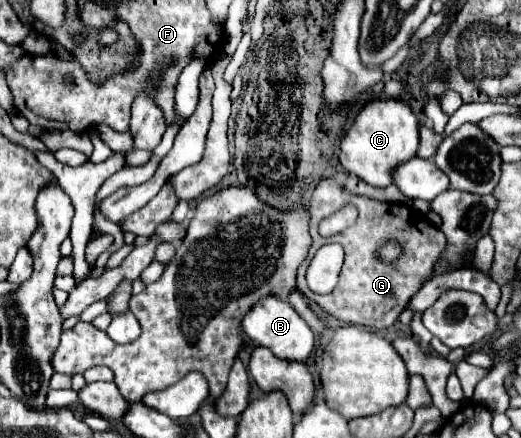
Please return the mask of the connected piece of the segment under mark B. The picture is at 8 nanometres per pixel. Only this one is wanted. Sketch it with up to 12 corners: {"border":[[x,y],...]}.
{"border":[[273,295],[241,327],[277,357],[305,361],[315,337],[305,319]]}

